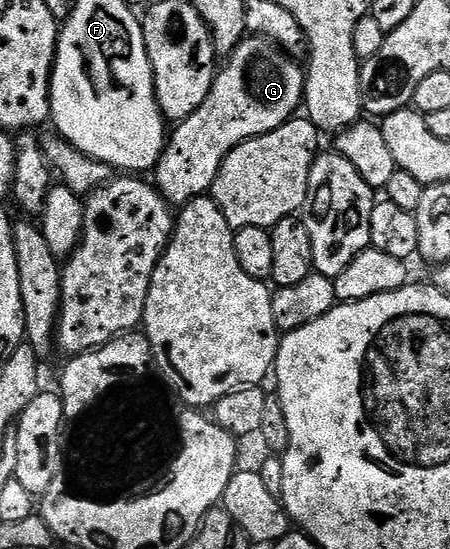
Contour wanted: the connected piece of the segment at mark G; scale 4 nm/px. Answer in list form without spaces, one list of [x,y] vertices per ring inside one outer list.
[[[248,35],[247,39],[241,42],[241,46],[237,46],[235,53],[226,57],[224,64],[227,65],[224,68],[222,65],[216,71],[215,81],[205,102],[201,102],[201,106],[197,106],[197,110],[193,110],[189,118],[178,121],[174,125],[161,158],[153,169],[153,183],[168,204],[182,206],[188,204],[193,198],[208,195],[221,170],[221,162],[225,162],[227,155],[236,146],[277,130],[298,113],[295,111],[300,111],[307,77],[304,65],[298,64],[295,59],[294,55],[284,52],[274,41],[267,40],[264,36],[253,35]]]

